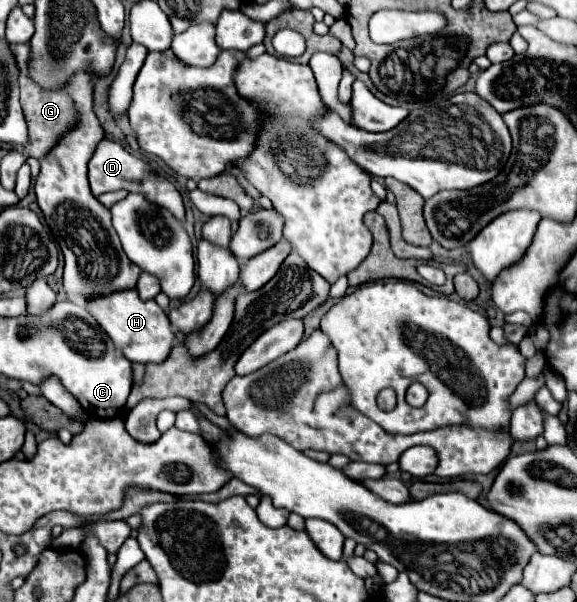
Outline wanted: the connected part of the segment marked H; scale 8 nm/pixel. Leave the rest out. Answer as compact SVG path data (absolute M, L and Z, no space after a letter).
M124 289L120 293L110 293L106 297L96 297L94 301L84 303L98 321L98 325L110 335L116 349L120 349L124 357L132 363L160 363L170 355L170 349L174 345L174 333L168 315L156 301L142 301L136 289Z

